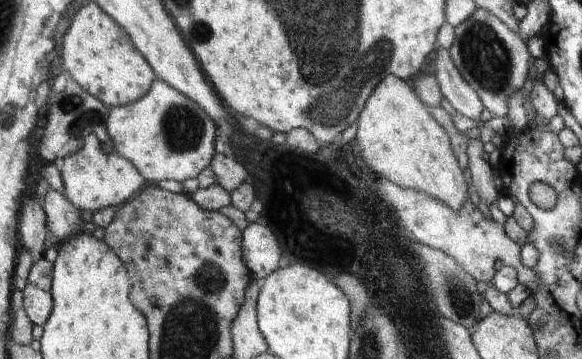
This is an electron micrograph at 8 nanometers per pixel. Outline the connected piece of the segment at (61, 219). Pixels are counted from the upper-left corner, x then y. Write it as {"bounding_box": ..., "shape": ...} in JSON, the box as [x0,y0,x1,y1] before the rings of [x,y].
{"bounding_box":[43,189,82,243],"shape":[[[48,189],[43,210],[48,229],[58,237],[60,243],[79,233],[79,226],[82,224],[81,212],[63,193]]]}

